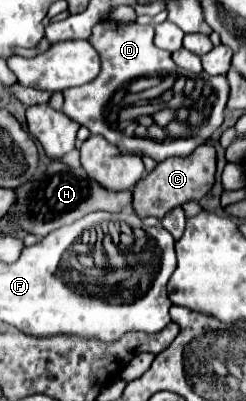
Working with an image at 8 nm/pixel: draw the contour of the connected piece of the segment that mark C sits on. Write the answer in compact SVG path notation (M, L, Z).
M199 145L187 157L171 157L147 173L133 189L133 211L139 219L145 217L165 217L173 207L183 205L191 199L201 199L215 181L215 147L213 145Z

